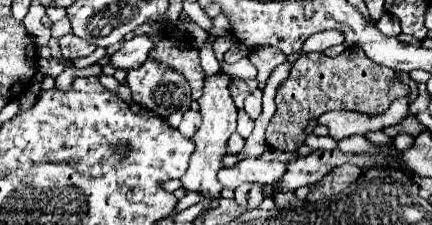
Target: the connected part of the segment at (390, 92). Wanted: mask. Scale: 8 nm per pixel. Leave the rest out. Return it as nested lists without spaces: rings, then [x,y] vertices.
[[[346,48],[342,54],[328,58],[320,52],[304,54],[292,64],[288,78],[276,90],[276,114],[266,128],[266,142],[270,148],[294,152],[298,148],[298,134],[304,132],[310,120],[330,110],[350,110],[368,116],[384,114],[394,98],[408,96],[410,88],[400,82],[398,74],[386,66],[378,66],[362,50]]]

